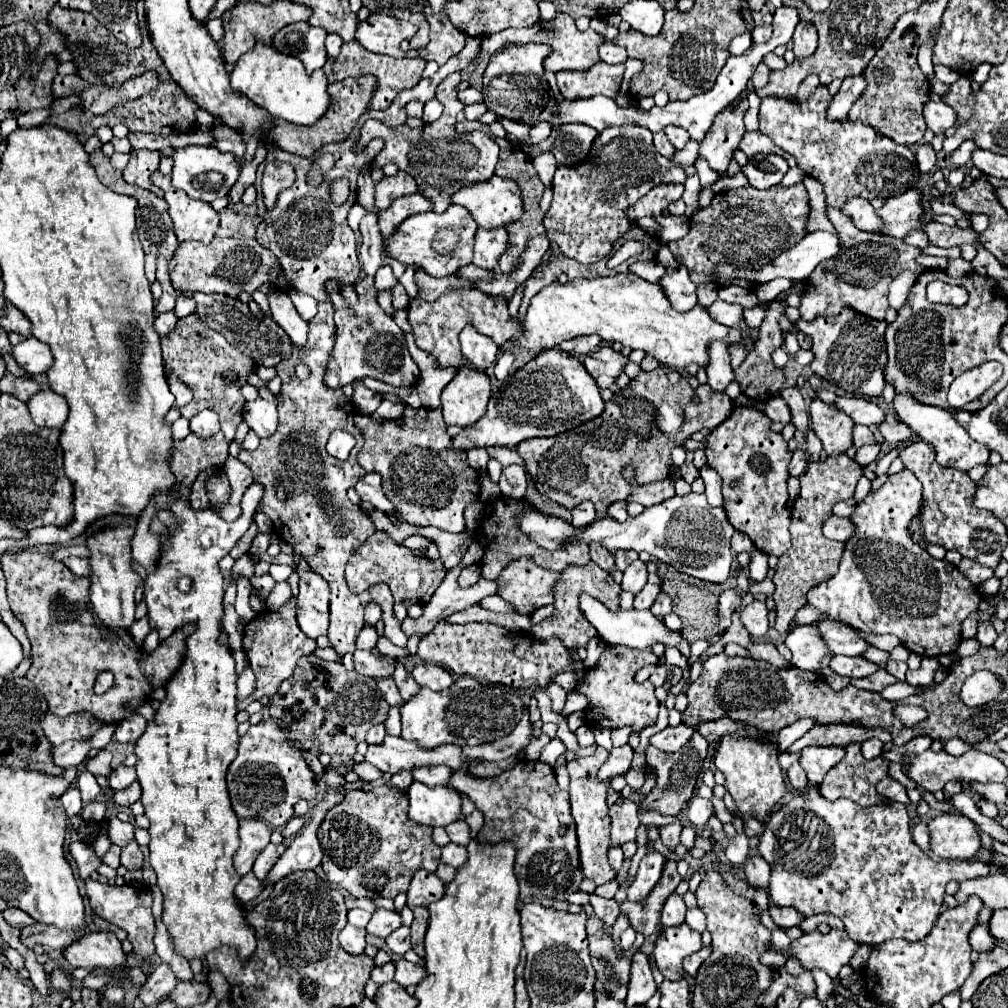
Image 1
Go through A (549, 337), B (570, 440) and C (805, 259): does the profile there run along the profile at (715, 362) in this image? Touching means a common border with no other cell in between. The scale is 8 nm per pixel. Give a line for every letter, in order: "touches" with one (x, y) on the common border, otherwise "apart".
A: touches (710, 343)
B: touches (714, 389)
C: apart

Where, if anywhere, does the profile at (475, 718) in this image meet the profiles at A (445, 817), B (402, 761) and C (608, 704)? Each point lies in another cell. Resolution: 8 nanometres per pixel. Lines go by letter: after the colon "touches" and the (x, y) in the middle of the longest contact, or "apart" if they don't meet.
A: apart
B: touches (429, 747)
C: apart

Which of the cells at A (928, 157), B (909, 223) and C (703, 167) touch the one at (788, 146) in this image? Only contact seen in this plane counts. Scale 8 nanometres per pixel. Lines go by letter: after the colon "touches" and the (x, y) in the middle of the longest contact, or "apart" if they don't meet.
A: touches (917, 164)
B: touches (898, 194)
C: apart

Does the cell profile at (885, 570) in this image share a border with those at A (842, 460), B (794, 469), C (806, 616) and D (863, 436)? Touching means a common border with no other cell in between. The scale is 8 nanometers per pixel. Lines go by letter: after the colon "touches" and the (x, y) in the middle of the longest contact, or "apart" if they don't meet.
A: touches (830, 577)
B: apart
C: touches (819, 610)
D: apart

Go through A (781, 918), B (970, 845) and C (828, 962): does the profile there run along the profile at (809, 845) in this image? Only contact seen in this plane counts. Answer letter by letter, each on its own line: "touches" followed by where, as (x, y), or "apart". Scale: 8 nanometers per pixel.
A: touches (791, 907)
B: touches (948, 860)
C: touches (851, 938)

